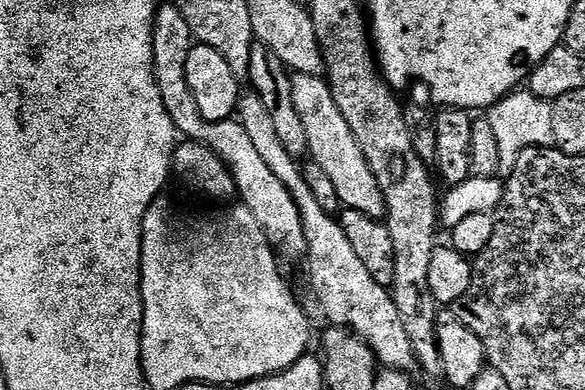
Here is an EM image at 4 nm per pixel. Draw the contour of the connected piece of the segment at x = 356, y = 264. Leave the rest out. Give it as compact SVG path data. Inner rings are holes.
M253 91L241 94L237 103L238 121L246 129L249 138L261 154L262 161L271 169L274 177L290 191L292 199L299 207L302 217L303 237L306 238L305 264L308 263L308 275L314 295L323 315L331 326L341 327L358 336L375 353L379 364L409 373L417 370L416 354L410 337L399 316L398 307L391 292L374 281L367 272L366 265L356 256L346 238L339 220L322 209L314 198L314 193L307 187L303 168L293 156L286 152L286 147L275 132L274 121L263 105L262 99Z

